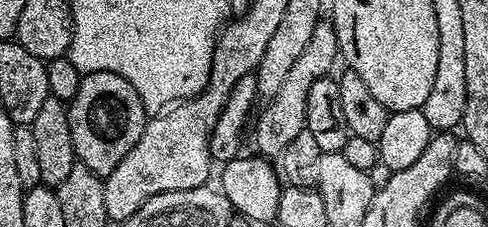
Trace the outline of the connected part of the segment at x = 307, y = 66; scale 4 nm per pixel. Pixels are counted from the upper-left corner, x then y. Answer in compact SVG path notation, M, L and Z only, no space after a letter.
M322 21L318 25L314 25L314 34L310 37L309 44L306 45L306 50L298 57L298 61L294 61L294 66L290 69L290 74L286 76L286 81L282 81L282 85L278 88L278 93L274 93L274 97L270 100L267 100L263 105L264 112L261 113L255 118L254 127L256 123L256 147L261 156L264 157L278 157L284 150L286 149L286 145L290 145L290 141L294 141L294 137L298 137L298 133L302 133L306 128L304 126L304 122L306 121L306 96L310 94L310 85L314 85L314 81L318 81L321 79L323 75L329 74L333 69L332 66L335 65L336 59L338 63L338 56L340 55L340 46L338 45L338 37L336 36L336 30L334 29L334 25L331 21Z

